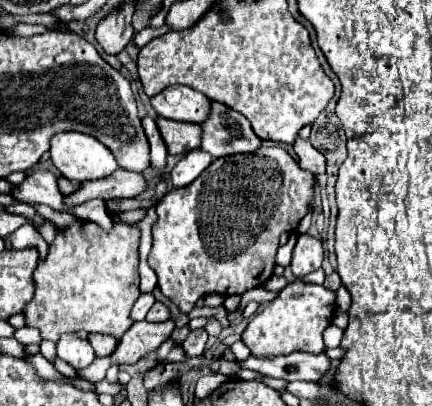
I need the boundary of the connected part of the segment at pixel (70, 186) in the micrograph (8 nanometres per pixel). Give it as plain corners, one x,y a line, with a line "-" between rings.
63,175
57,179
57,185
59,185
59,193
63,195
63,197
67,197
69,193
75,193
77,189
81,189
81,181
71,181
71,179
65,179

